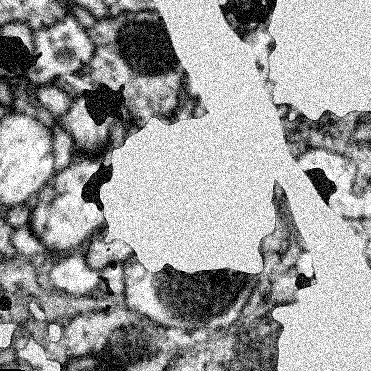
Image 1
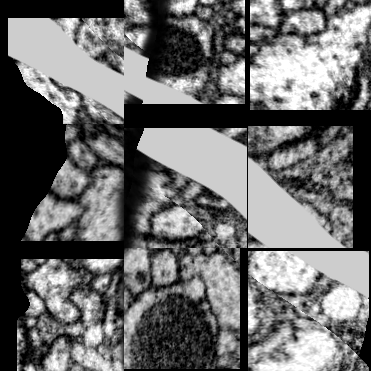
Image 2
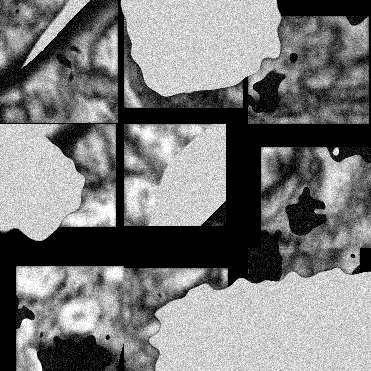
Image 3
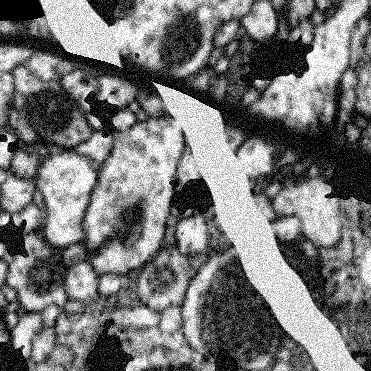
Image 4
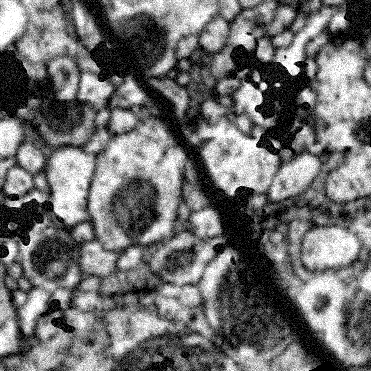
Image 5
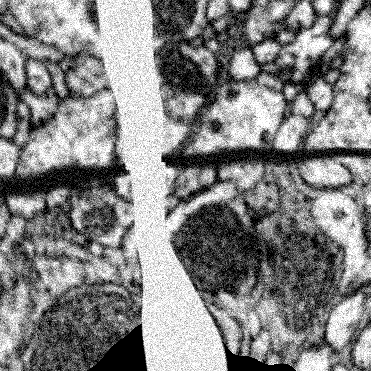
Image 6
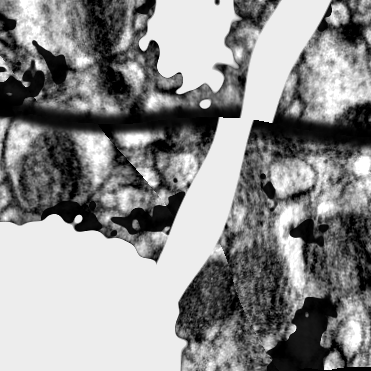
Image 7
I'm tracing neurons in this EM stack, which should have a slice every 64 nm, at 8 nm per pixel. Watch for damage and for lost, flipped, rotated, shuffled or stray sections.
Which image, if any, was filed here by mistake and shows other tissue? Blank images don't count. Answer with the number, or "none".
none

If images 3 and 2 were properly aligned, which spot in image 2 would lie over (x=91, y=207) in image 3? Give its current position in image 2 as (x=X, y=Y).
(x=273, y=63)

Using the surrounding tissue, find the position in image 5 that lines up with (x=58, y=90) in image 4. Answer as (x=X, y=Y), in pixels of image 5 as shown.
(x=39, y=79)

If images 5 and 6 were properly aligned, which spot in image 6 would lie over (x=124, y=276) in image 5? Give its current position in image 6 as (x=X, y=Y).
(x=42, y=222)

